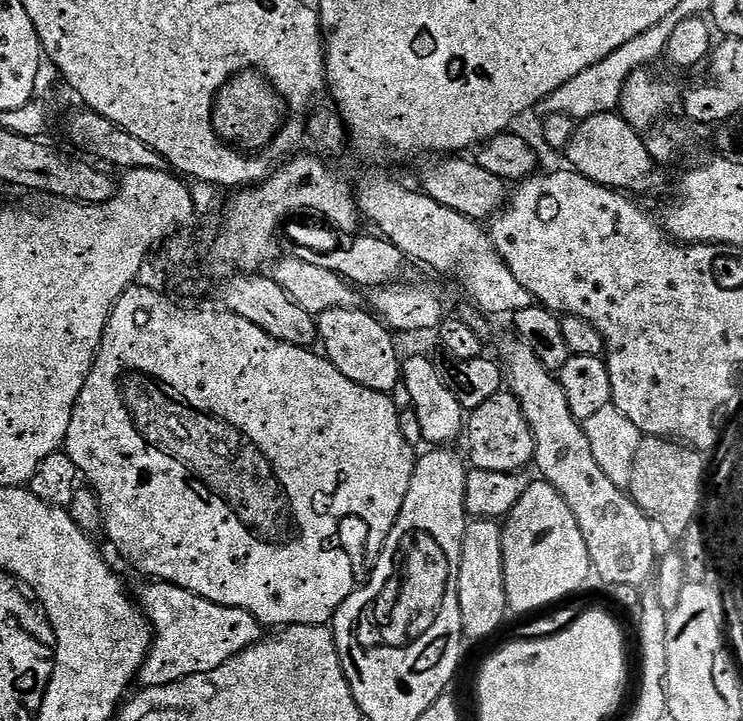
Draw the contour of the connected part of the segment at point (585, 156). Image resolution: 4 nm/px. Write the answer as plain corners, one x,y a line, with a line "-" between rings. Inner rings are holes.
603,112
579,121
574,138
570,138
568,143
566,155
572,163
569,164
571,171
590,178
590,182
615,188
617,192
637,194
664,184
664,176
660,173
663,171
647,152
645,137
616,112

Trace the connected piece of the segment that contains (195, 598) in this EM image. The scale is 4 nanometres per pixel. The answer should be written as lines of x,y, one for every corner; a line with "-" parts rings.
148,582
138,595
138,604
148,622
152,626
152,649
144,660
138,673
138,684
141,689
166,686
184,679
185,676
194,674
206,674
213,672
222,662
234,658
242,650
246,650
252,644
260,643
262,639
262,625
260,621
246,610
231,608
210,602
190,590
182,590
182,586
174,586
163,582

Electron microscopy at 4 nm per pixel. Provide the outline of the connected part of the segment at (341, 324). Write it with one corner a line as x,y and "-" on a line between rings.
363,307
335,308
318,317
323,355
342,370
350,382
358,382
358,386
366,386
370,390
395,393
395,388
399,389
402,384
402,355
396,349
397,337
379,316
364,311

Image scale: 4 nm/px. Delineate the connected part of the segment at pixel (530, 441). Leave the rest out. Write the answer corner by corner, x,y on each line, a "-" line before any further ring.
508,390
494,394
494,398
486,398
482,406
471,409
466,420
466,440
467,436
467,455
470,457
472,468
495,472
520,472
527,464
529,467
533,463
536,455
534,438
522,414
522,406

